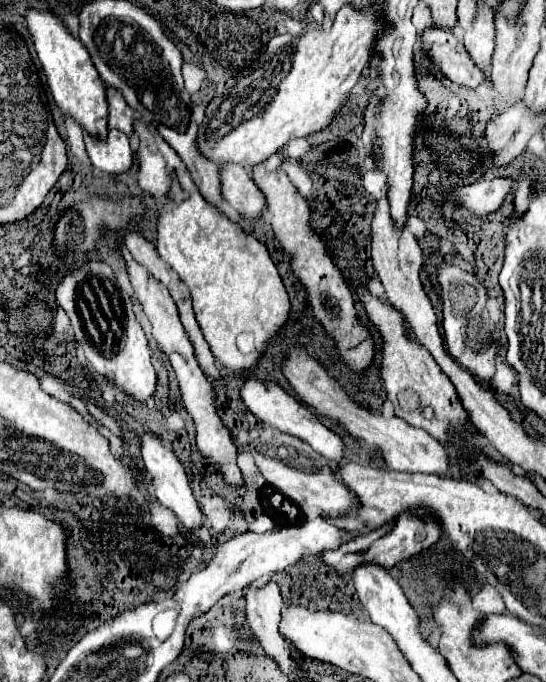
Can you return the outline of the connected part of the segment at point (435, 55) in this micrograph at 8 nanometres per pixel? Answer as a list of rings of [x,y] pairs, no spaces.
[[[426,26],[420,34],[422,52],[450,82],[466,88],[478,88],[484,82],[484,74],[474,66],[462,42],[436,26]]]

